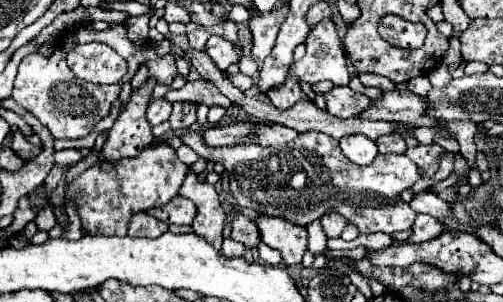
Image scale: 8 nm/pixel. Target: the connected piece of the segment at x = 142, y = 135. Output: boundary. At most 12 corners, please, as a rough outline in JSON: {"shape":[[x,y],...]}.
{"shape":[[155,80],[131,94],[101,150],[101,162],[135,158],[153,144],[145,110]]}

